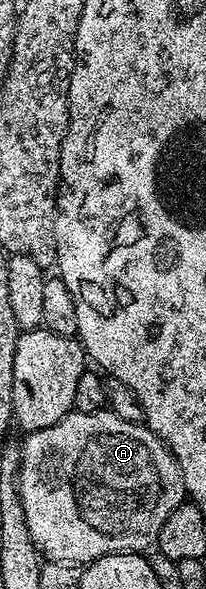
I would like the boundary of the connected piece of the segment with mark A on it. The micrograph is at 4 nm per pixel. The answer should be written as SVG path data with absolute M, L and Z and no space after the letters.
M109 408L101 409L98 413L71 411L52 427L44 427L43 429L27 432L25 437L26 442L21 442L20 445L17 479L18 495L23 507L24 519L28 525L28 535L32 535L34 548L38 550L43 558L52 561L65 561L67 565L75 567L85 567L91 561L99 561L100 558L107 557L110 553L141 554L143 551L149 550L157 542L160 535L160 527L164 525L164 519L168 519L168 515L172 511L176 511L176 507L183 504L186 497L182 473L178 469L178 462L174 460L170 450L158 440L157 435L145 424L128 423L111 413Z

